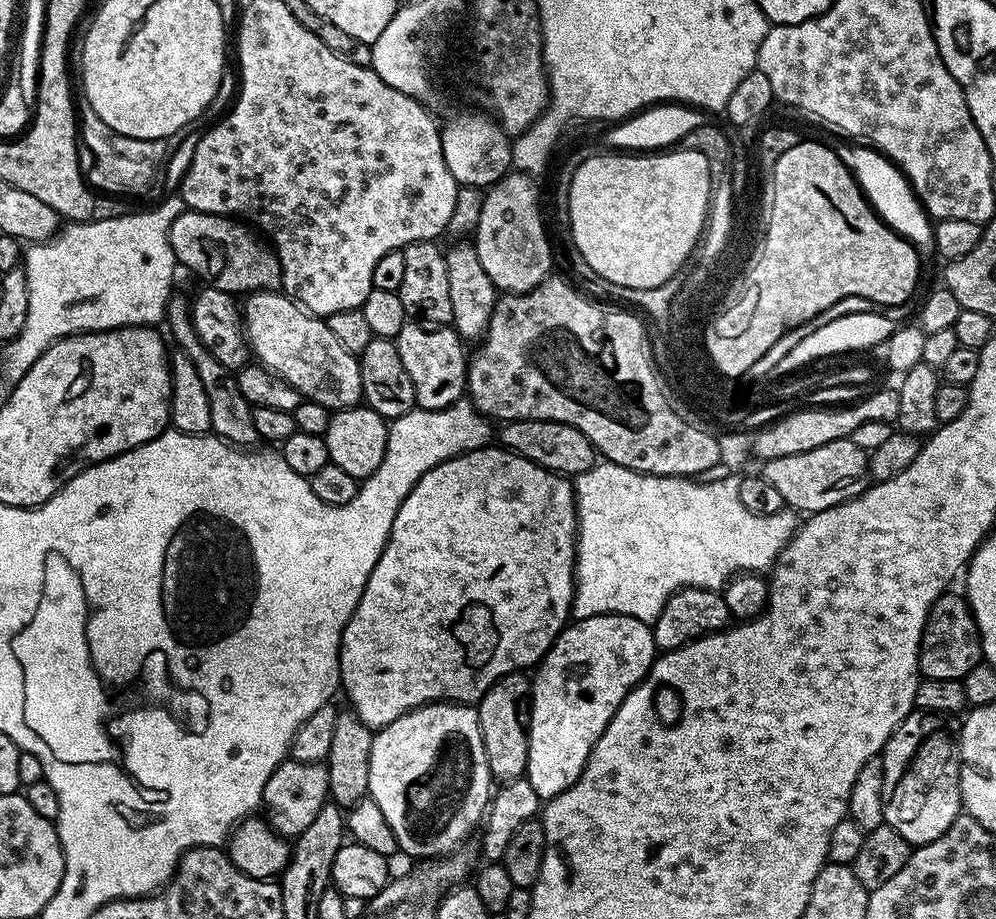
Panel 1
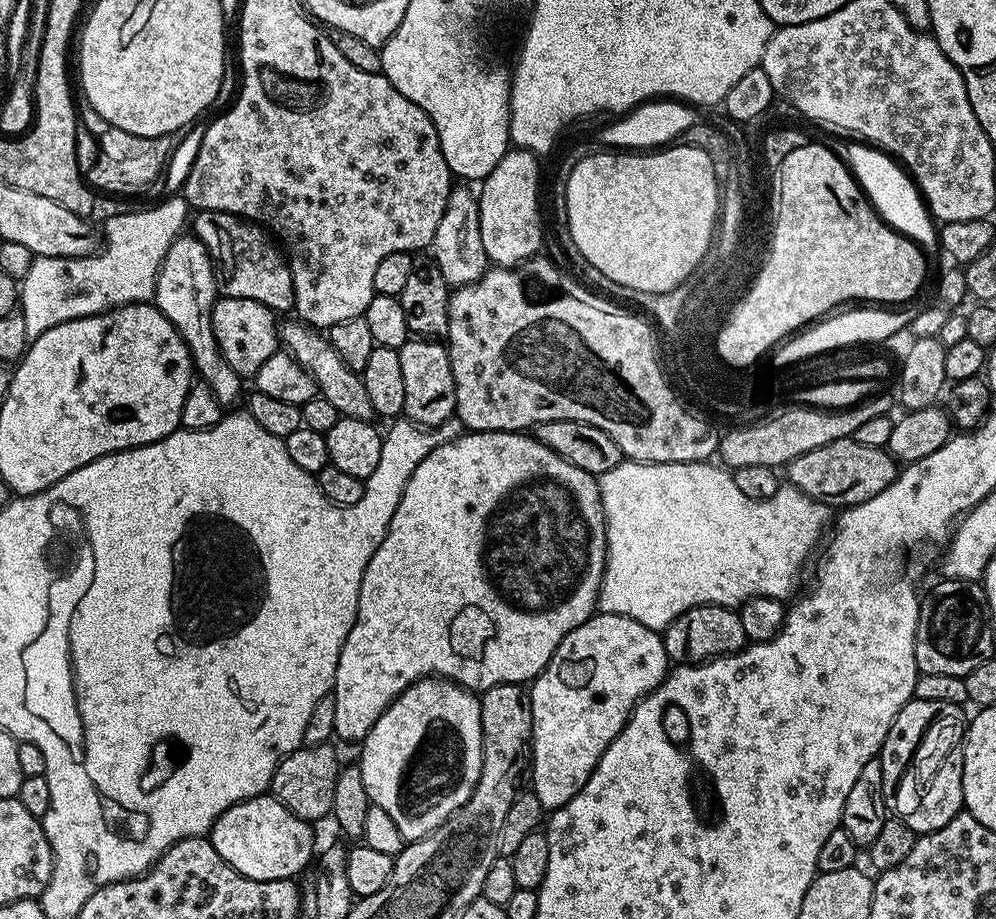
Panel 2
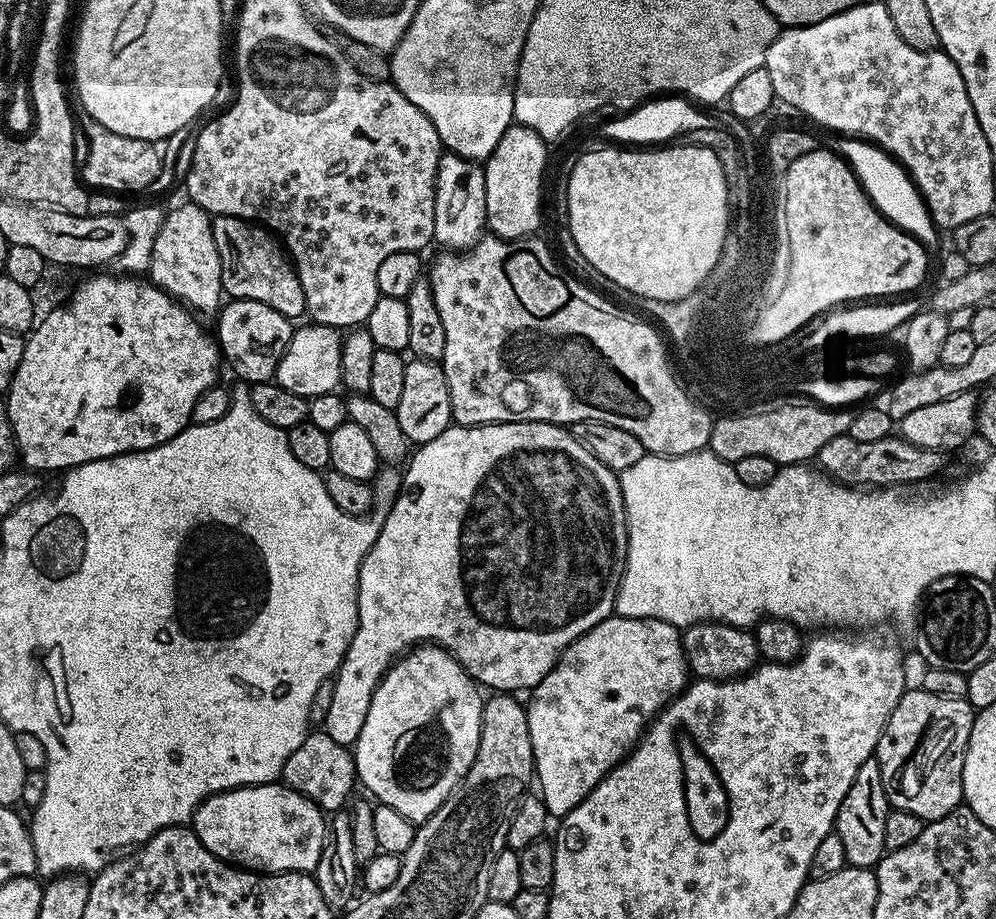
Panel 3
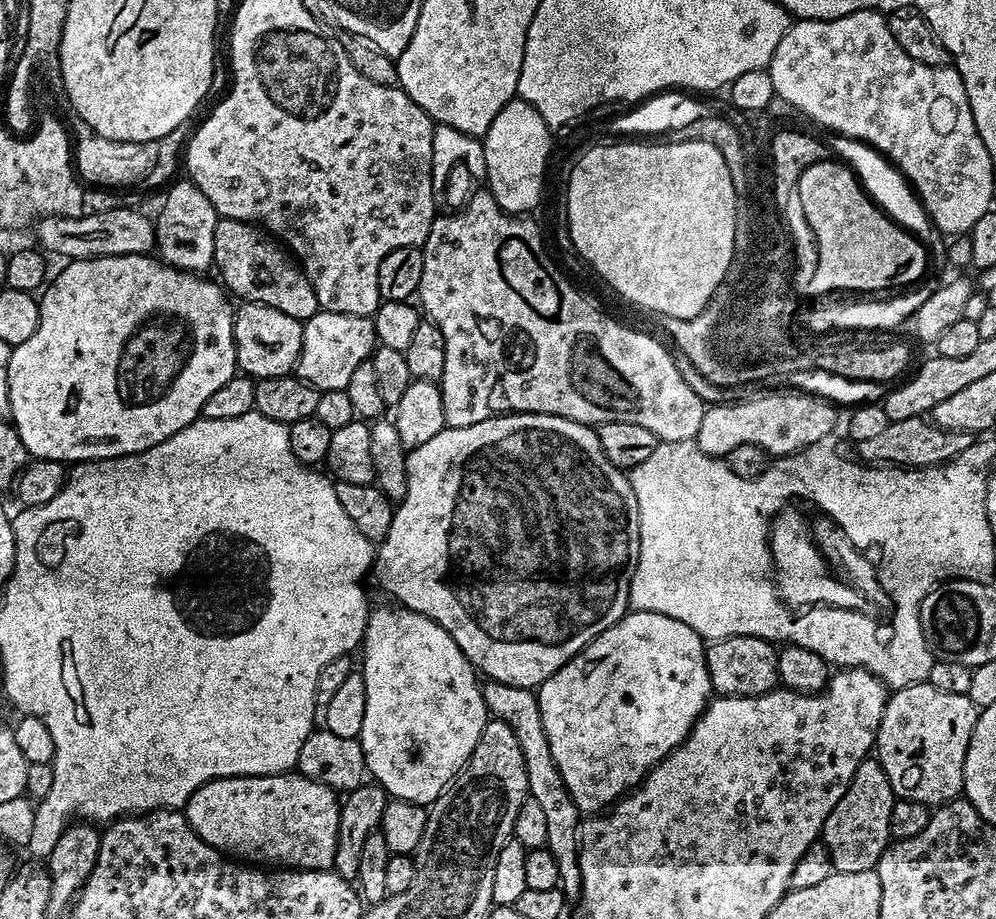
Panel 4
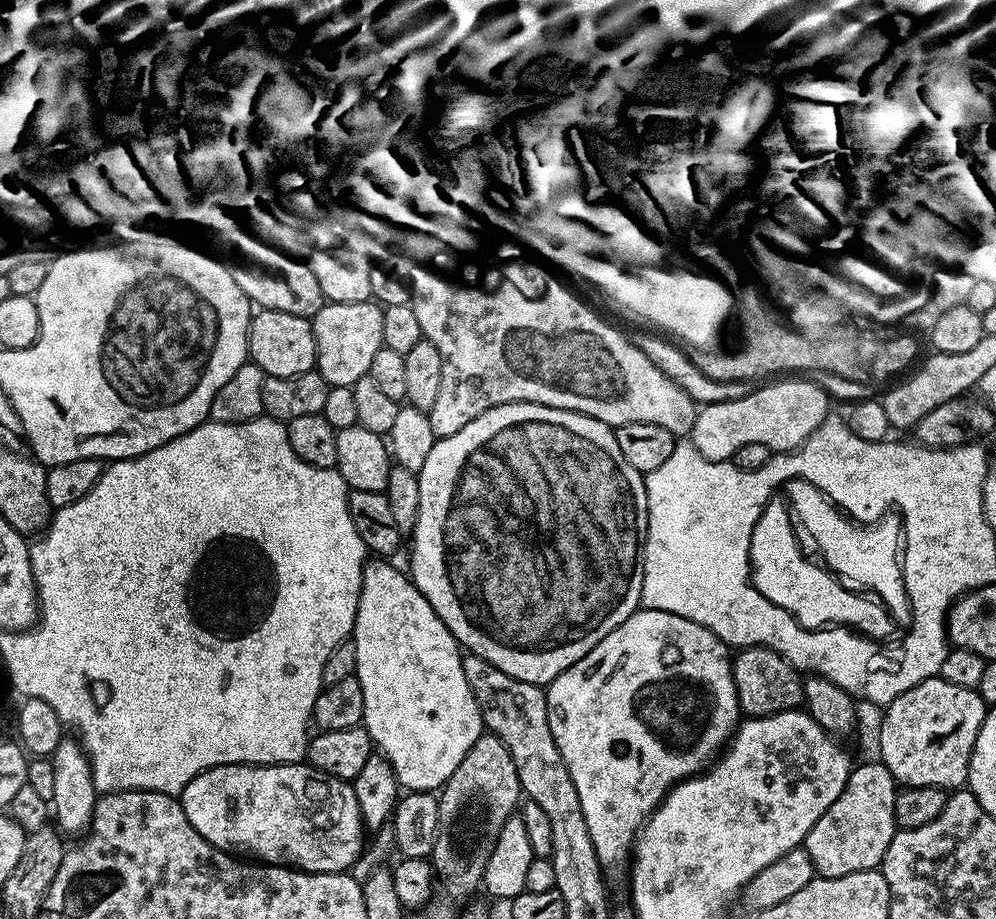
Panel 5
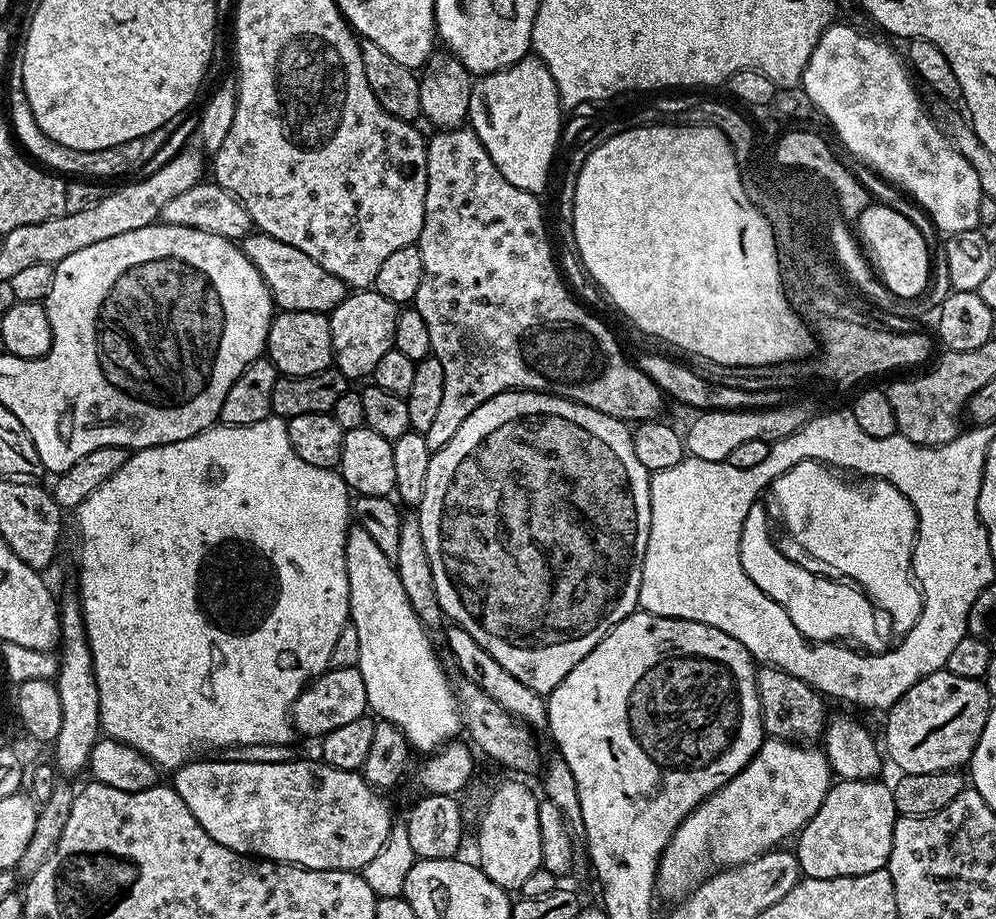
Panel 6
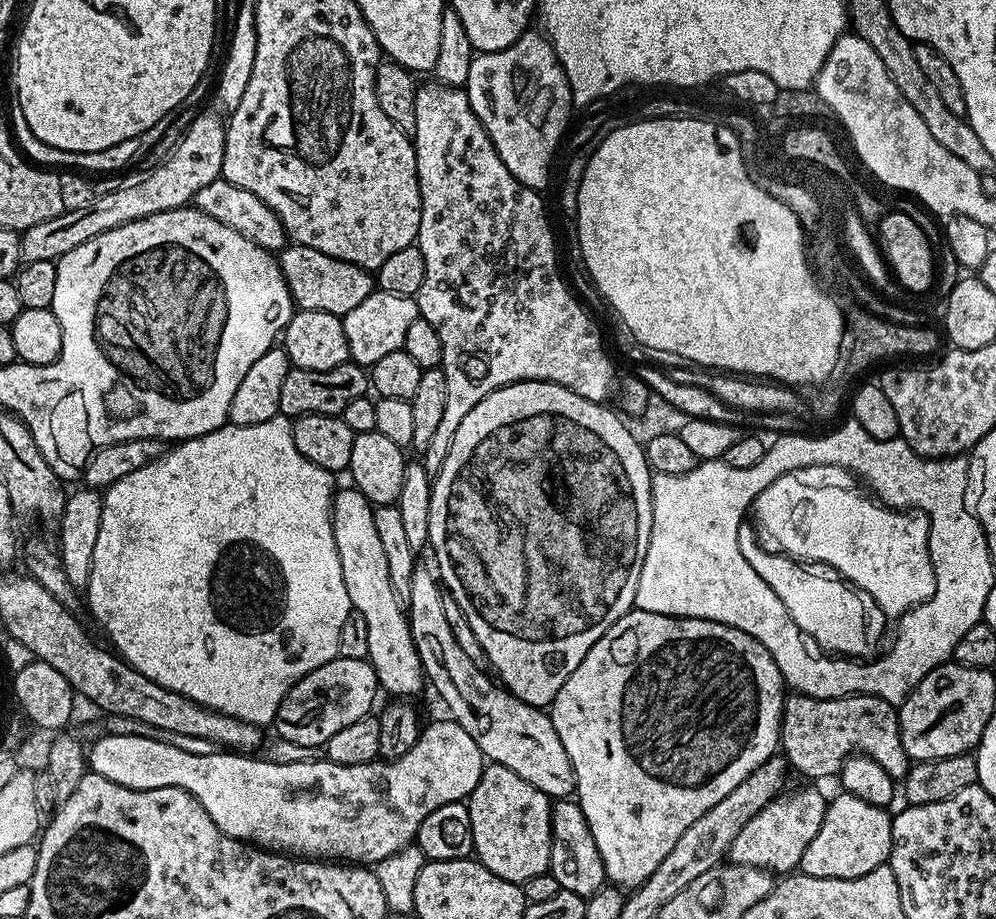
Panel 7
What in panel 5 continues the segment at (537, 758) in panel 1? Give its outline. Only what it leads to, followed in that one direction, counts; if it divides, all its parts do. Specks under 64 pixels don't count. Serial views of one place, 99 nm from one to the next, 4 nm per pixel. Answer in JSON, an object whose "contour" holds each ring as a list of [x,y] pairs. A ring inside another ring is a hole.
{"contour":[[[641,607],[632,612],[626,622],[614,626],[594,650],[590,650],[574,666],[570,666],[552,683],[547,685],[548,717],[550,718],[550,734],[554,734],[554,742],[558,742],[558,750],[570,770],[570,778],[574,778],[574,786],[578,790],[578,802],[582,802],[582,814],[586,814],[586,830],[590,830],[590,842],[594,842],[594,850],[598,854],[601,865],[620,864],[629,859],[636,842],[636,835],[644,827],[648,817],[664,801],[664,795],[681,780],[697,775],[709,767],[721,755],[722,749],[732,739],[741,719],[742,713],[738,694],[732,677],[732,661],[729,645],[719,640],[706,626],[695,624],[692,620],[682,618],[678,614],[670,614],[662,610]],[[680,676],[680,696],[672,692],[676,679]]]}

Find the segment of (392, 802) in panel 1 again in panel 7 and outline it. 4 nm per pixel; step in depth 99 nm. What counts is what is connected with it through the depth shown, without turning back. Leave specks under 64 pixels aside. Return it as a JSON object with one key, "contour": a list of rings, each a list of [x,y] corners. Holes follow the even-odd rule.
{"contour":[[[347,486],[332,497],[332,533],[334,546],[338,546],[338,558],[342,562],[342,578],[346,582],[346,594],[350,594],[353,609],[366,618],[366,634],[370,634],[370,650],[368,663],[376,671],[376,683],[396,698],[412,698],[425,683],[426,677],[420,667],[420,656],[410,634],[410,626],[401,597],[394,594],[394,586],[390,586],[390,570],[386,570],[386,553],[382,542],[378,539],[378,529],[374,527],[374,505],[370,503],[354,486]]]}

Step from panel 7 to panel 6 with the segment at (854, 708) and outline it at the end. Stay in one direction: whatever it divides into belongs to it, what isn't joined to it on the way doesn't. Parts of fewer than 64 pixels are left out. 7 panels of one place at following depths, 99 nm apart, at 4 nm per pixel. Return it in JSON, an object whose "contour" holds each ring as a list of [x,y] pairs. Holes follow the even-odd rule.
{"contour":[[[764,666],[757,671],[756,685],[760,699],[762,726],[769,737],[793,742],[816,742],[821,739],[826,723],[824,716],[825,697],[815,688],[786,674],[781,668]]]}

